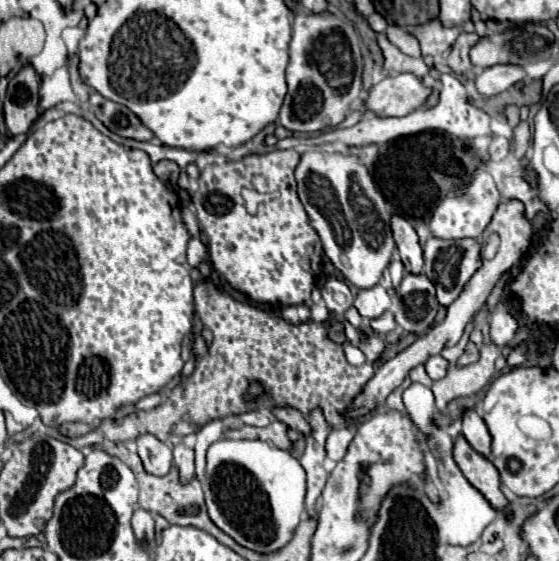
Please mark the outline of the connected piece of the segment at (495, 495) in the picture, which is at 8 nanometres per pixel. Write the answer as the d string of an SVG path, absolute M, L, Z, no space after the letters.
M459 436L455 440L453 458L455 458L457 466L461 468L463 476L469 480L469 484L475 486L479 492L483 492L483 496L487 498L491 508L495 508L497 512L509 514L509 500L505 498L505 494L501 490L501 480L499 480L497 468L487 458L477 454L463 436Z

